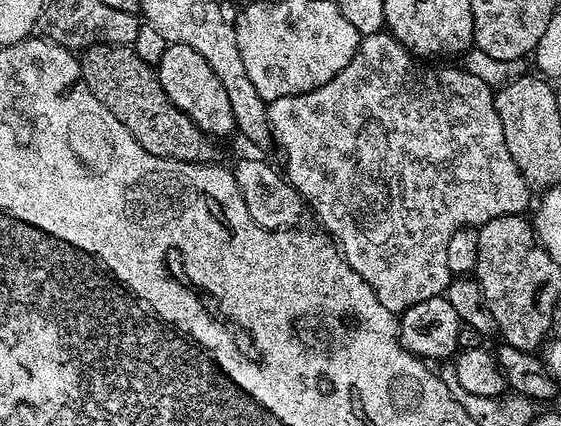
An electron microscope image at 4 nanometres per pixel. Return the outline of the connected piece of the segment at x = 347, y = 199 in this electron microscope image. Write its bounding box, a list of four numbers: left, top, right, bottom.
[268,33,533,315]

